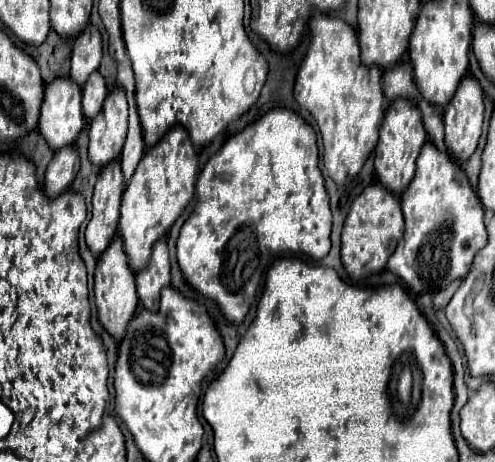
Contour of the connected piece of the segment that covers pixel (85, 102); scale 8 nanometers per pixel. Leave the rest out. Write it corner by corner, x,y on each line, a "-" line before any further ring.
94,71
90,75
90,81
86,81
86,85
82,87
82,113
88,121
102,109
102,101
106,93
108,89
106,89
104,77
98,71

